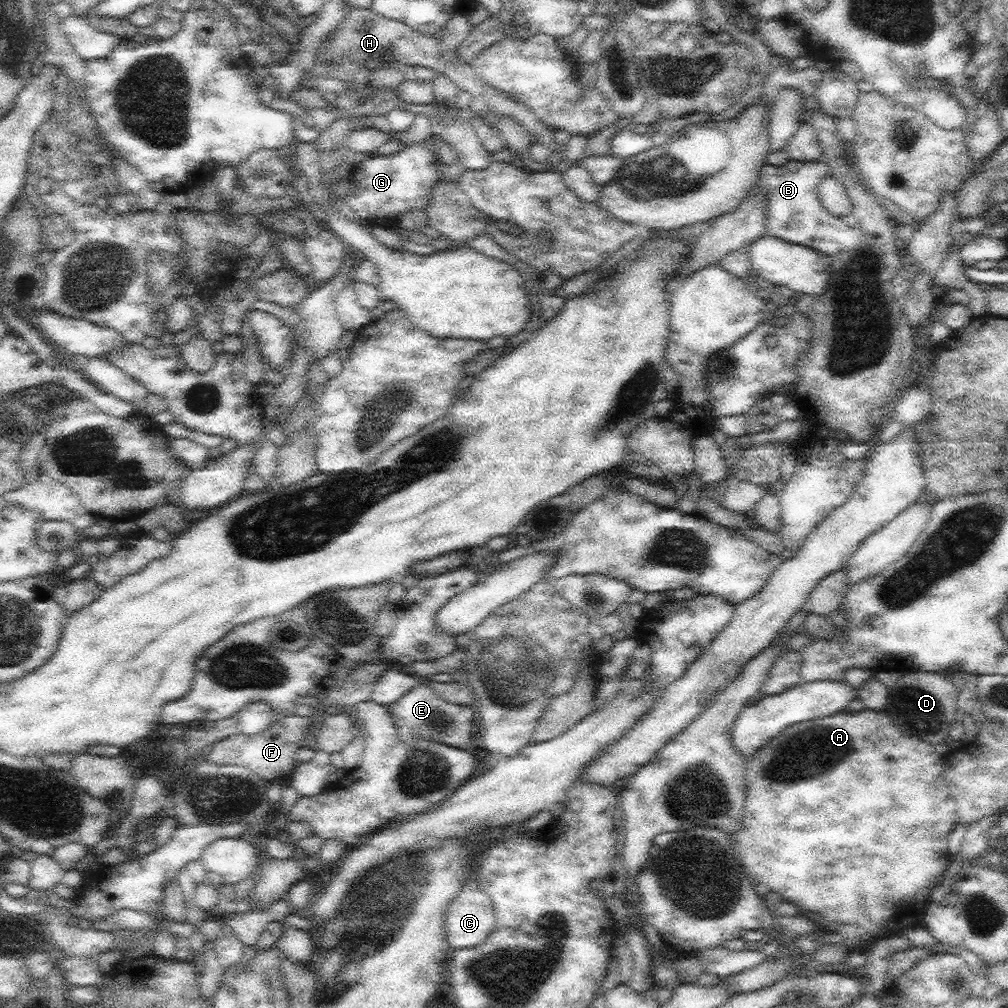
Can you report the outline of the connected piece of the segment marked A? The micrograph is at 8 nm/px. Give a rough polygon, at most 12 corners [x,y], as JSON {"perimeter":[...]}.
{"perimeter":[[864,708],[747,760],[738,854],[853,950],[923,924],[947,757]]}

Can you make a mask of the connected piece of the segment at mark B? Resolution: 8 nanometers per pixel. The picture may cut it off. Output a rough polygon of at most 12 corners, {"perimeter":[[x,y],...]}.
{"perimeter":[[823,159],[764,164],[767,234],[831,257],[861,227],[823,210]]}

